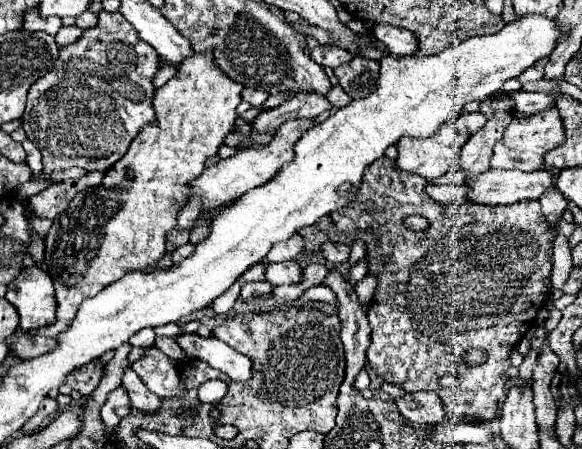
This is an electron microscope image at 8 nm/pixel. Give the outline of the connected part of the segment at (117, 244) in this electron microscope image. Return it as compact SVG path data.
M211 51L193 53L189 59L185 59L185 63L181 63L181 67L177 67L177 75L155 91L153 107L157 123L149 123L149 127L143 127L139 131L137 139L133 139L133 143L129 145L129 151L109 171L105 171L101 185L75 195L69 207L53 219L49 235L45 237L43 269L53 279L57 299L57 321L33 333L43 337L57 337L69 327L83 299L97 295L101 289L121 279L125 273L155 269L155 261L165 255L165 235L177 223L179 205L187 201L189 189L185 183L203 173L205 161L217 153L223 143L223 137L235 127L235 109L243 101L241 91L241 83L231 81L213 63Z

